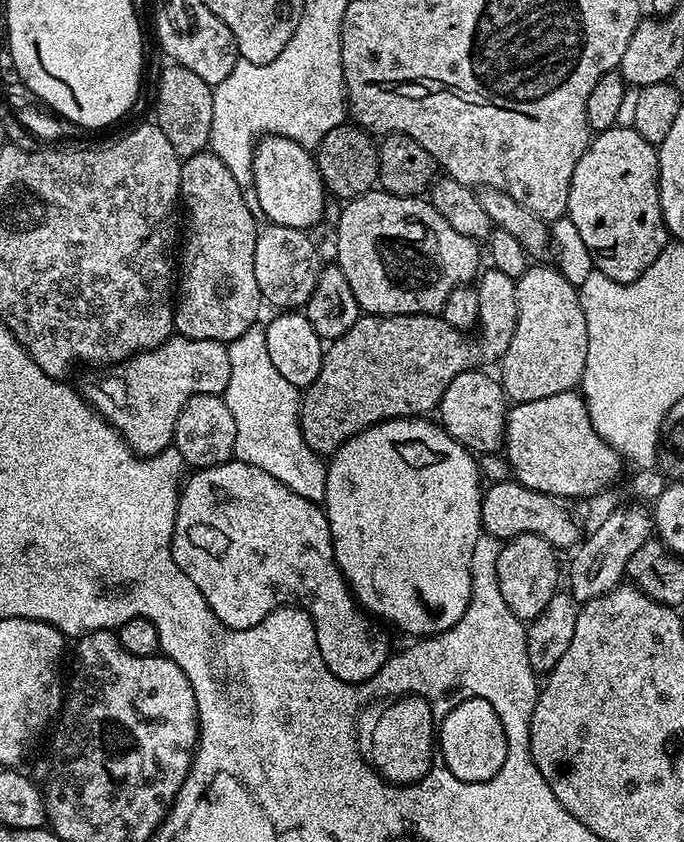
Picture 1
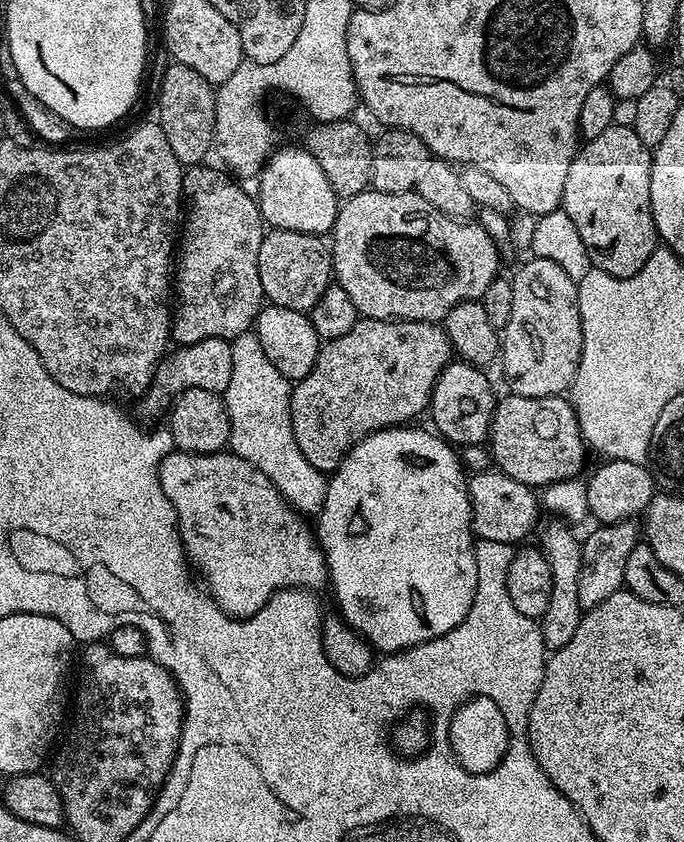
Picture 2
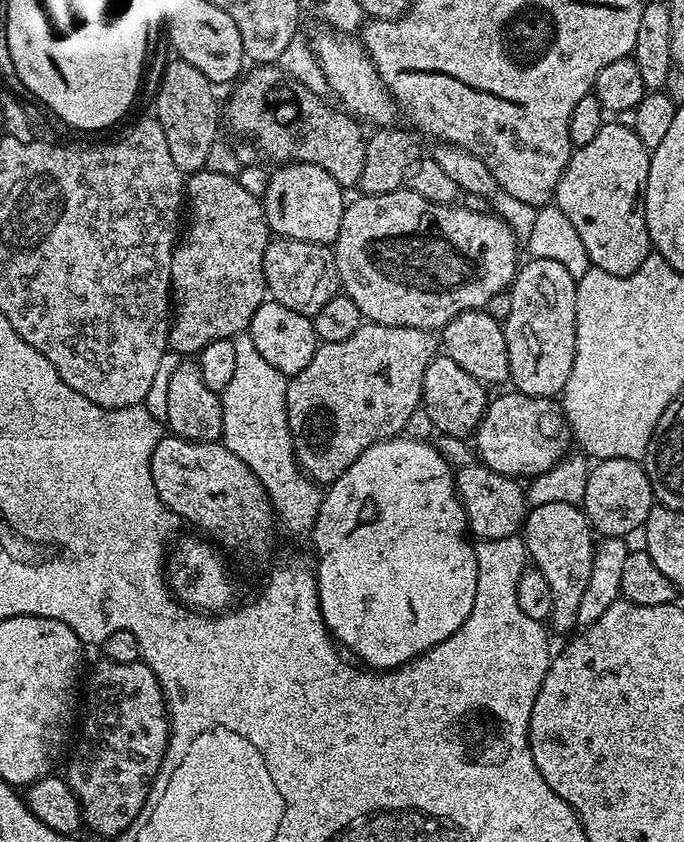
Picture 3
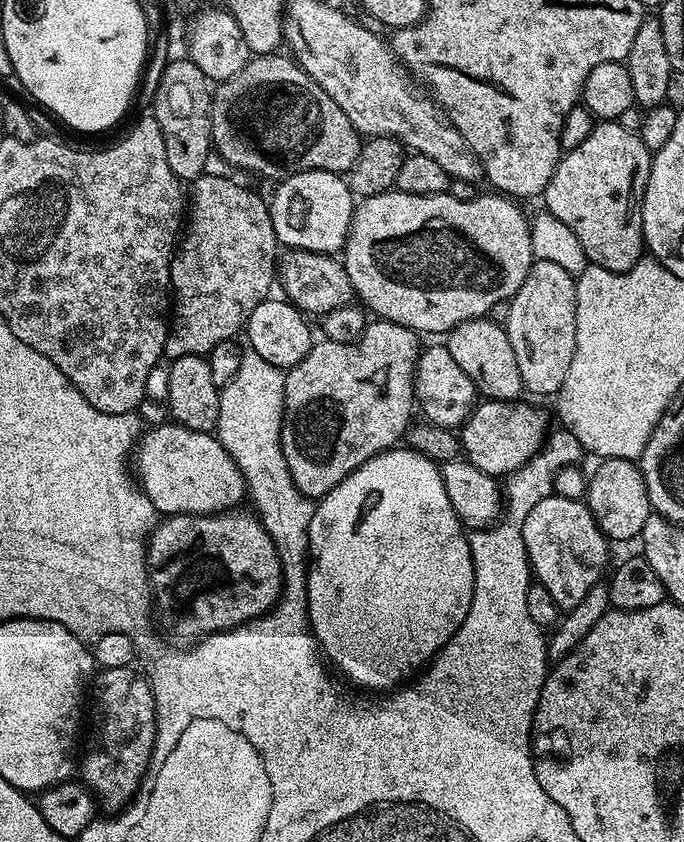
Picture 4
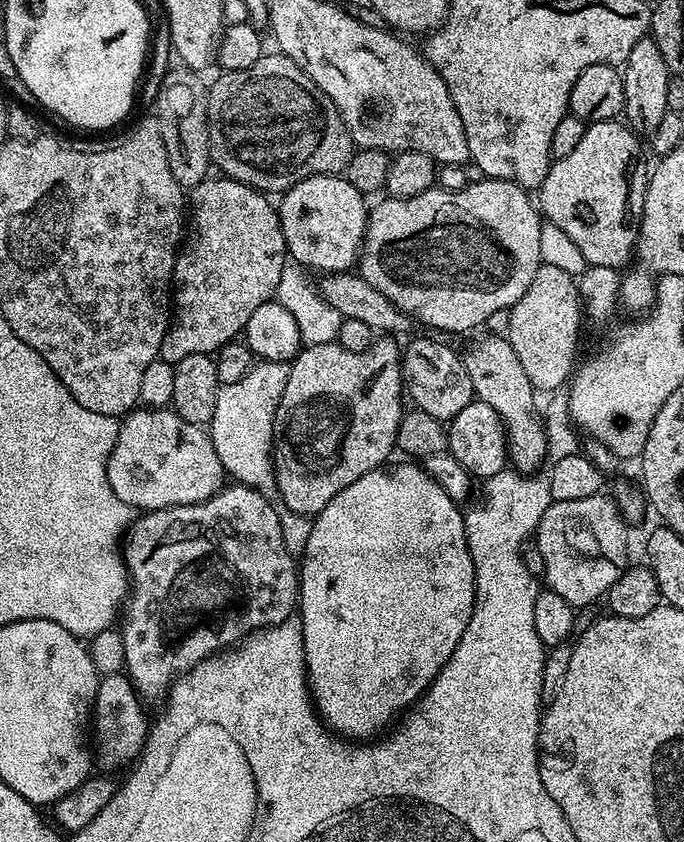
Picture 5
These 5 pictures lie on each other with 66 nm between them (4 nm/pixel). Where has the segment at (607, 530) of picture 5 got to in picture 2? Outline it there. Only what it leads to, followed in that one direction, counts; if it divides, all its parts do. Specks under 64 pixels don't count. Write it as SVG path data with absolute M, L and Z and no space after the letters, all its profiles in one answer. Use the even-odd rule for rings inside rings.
M564 524L543 525L539 533L539 547L548 559L550 574L552 575L552 589L550 590L550 606L547 613L539 617L540 633L544 639L545 649L555 650L566 646L570 638L574 638L574 630L578 630L578 622L582 609L578 600L578 578L582 566L581 541Z

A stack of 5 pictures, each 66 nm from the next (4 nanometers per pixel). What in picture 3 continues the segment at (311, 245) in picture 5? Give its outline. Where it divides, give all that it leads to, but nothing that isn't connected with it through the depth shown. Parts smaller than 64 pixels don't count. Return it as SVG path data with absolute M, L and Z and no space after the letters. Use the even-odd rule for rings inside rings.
M286 164L275 169L262 191L262 203L269 229L277 237L298 242L335 245L346 207L345 189L322 166Z

